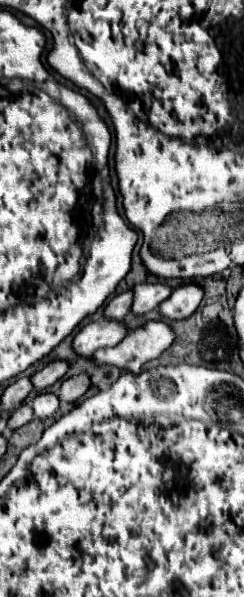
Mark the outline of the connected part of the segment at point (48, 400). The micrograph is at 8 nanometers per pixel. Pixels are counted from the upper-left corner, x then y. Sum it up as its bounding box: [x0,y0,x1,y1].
[32,393,60,419]

